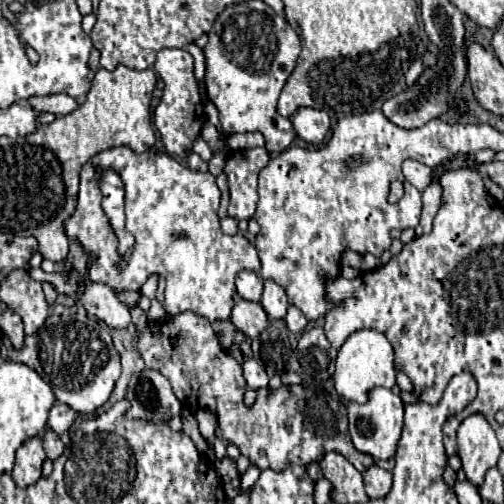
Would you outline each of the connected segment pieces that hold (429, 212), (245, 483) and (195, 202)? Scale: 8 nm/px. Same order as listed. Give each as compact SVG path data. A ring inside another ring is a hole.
M431 182L431 186L423 192L423 212L421 212L421 222L415 228L417 234L429 234L433 228L433 218L441 206L441 192L443 188L439 186L439 182Z
M249 466L249 470L243 474L243 478L241 478L241 488L243 490L247 490L247 488L251 488L253 484L255 484L255 480L259 478L259 474L261 474L261 470L257 468L257 466Z
M117 146L109 148L91 162L87 162L81 168L81 186L79 186L79 196L77 196L77 206L71 218L63 222L65 234L69 240L77 240L85 254L89 256L89 266L87 274L89 280L93 282L103 282L111 286L113 290L139 290L151 274L165 276L167 280L167 290L165 290L165 302L163 308L169 316L175 316L179 312L193 312L199 316L209 318L209 322L215 320L227 320L231 310L233 310L233 294L235 294L235 276L241 270L253 270L257 272L261 268L259 256L255 246L241 234L237 236L227 236L221 234L219 218L217 218L217 208L219 208L219 188L215 184L215 176L209 172L193 172L187 166L179 164L175 158L169 154L155 154L155 152L143 152L137 154L127 146ZM99 168L113 168L121 174L123 184L125 184L125 210L127 210L127 230L135 236L135 250L131 254L131 260L125 270L119 270L115 264L119 260L117 254L117 238L109 226L107 216L101 210L101 192L97 186L97 170Z

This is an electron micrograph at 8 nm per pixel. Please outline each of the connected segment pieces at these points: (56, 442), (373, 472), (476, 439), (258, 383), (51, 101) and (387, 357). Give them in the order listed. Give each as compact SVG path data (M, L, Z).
M45 428L43 446L45 446L45 452L47 452L49 460L55 460L63 452L63 442L61 442L61 438L51 428Z
M373 464L363 472L365 492L369 498L383 498L391 490L391 472Z
M471 414L461 422L457 430L457 444L457 454L463 462L467 480L479 486L485 478L485 472L497 464L501 454L495 430L487 422L487 418L483 418L483 414Z
M253 358L245 360L245 364L243 364L243 376L245 376L245 382L247 382L245 402L247 402L247 406L251 406L251 402L255 402L257 390L263 388L263 386L267 386L269 378L267 378L267 374L265 374L263 364L259 364L259 362L253 360Z
M51 94L51 96L39 96L39 98L29 98L27 104L35 112L51 112L55 116L65 116L71 110L77 108L77 102L67 96L67 94Z
M357 330L351 334L345 344L339 348L339 356L335 360L333 372L335 390L341 398L351 402L367 402L367 394L375 386L391 388L395 386L395 368L393 368L393 348L389 340L377 330Z

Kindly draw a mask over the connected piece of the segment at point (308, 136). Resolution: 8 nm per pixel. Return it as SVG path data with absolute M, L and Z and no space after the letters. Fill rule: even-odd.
M301 106L299 110L295 110L295 114L291 116L295 132L311 144L319 144L325 140L327 132L329 132L329 116L323 110L315 110L315 108L305 108Z

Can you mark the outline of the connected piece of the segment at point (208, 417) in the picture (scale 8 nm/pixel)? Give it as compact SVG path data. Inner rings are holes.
M197 410L195 412L195 420L199 424L199 430L201 430L203 438L207 442L213 442L213 436L215 436L215 430L217 430L215 414L211 414L211 410Z

